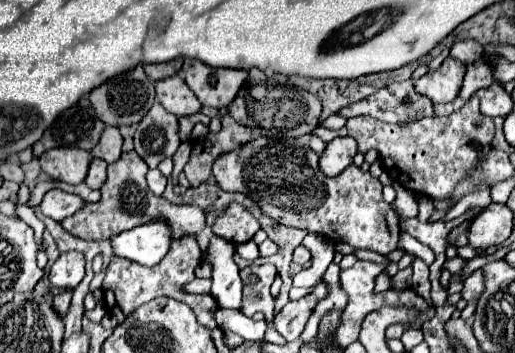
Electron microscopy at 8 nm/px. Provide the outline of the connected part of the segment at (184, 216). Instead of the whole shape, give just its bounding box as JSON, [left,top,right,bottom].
[61,151,205,241]

